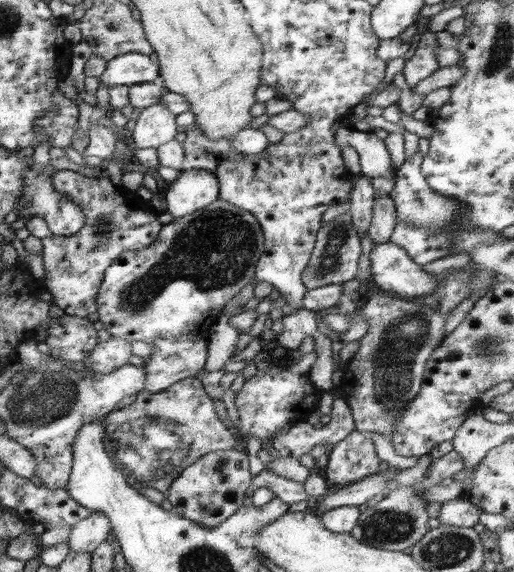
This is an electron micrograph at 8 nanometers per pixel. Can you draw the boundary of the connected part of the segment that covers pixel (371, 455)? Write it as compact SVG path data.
M356 429L331 449L325 477L334 488L355 483L379 472L381 459L375 455L373 441L367 434Z

